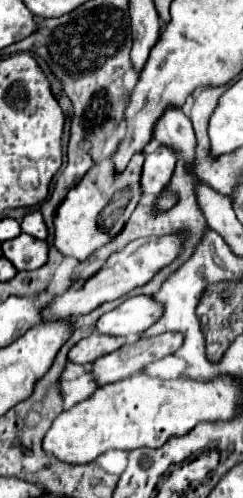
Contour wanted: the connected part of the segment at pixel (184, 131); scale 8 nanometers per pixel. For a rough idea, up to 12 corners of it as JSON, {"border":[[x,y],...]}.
{"border":[[168,108],[154,126],[158,144],[172,144],[188,162],[194,130],[182,108]]}

